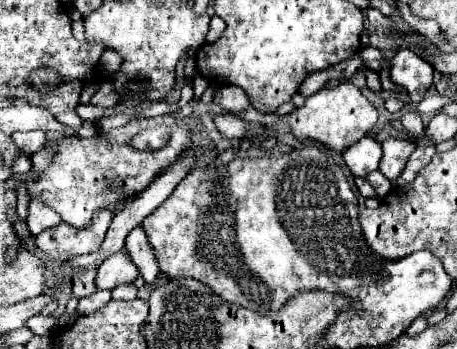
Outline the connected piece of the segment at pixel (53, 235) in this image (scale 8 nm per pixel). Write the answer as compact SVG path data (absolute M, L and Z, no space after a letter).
M103 208L93 214L93 220L85 228L73 228L65 222L59 226L47 228L45 232L35 236L35 244L39 250L43 250L51 260L65 262L71 256L89 254L99 250L103 244L105 232L113 220L113 212Z

